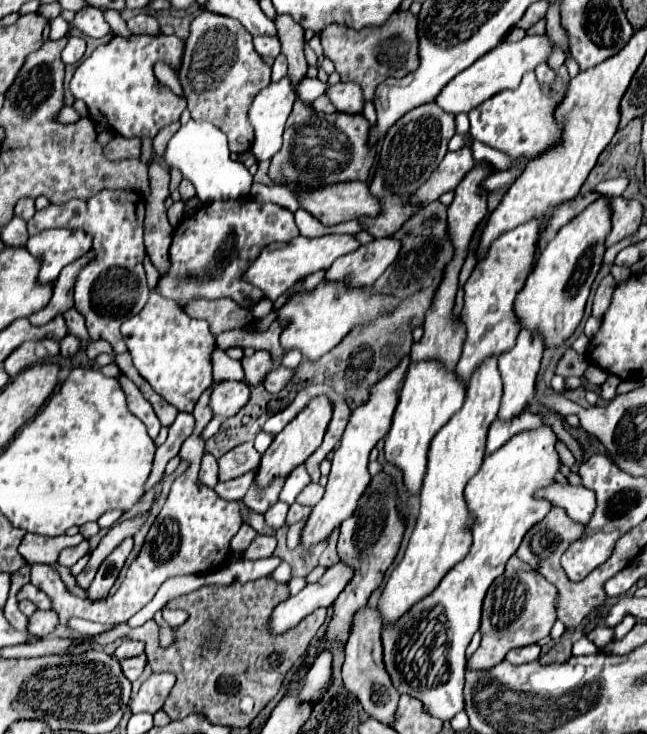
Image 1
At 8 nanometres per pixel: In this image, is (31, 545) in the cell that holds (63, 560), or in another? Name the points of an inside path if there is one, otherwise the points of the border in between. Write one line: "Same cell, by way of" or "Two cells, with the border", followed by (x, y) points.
Two cells, with the border (57, 561), (58, 556), (60, 555), (60, 552), (62, 552), (62, 550), (65, 550), (69, 547), (77, 546), (85, 540)

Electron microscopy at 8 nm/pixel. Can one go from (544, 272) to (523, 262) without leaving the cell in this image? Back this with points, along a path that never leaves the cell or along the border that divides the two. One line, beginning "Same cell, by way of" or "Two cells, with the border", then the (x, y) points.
Two cells, with the border (521, 328), (520, 320), (518, 320), (514, 310), (515, 301), (517, 295), (524, 288), (528, 276), (536, 267), (537, 255), (539, 255), (541, 248)

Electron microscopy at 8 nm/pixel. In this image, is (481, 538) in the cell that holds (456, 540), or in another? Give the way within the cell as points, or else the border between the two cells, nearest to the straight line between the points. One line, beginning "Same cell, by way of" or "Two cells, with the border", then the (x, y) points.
Two cells, with the border (443, 578), (458, 562), (461, 562), (466, 557), (471, 546), (469, 527), (473, 522), (473, 518), (469, 517), (469, 510), (464, 500)

